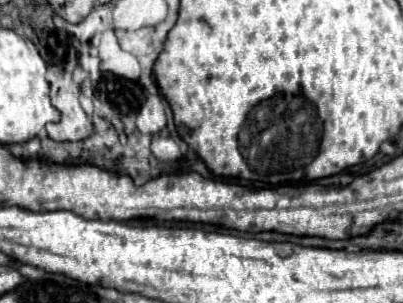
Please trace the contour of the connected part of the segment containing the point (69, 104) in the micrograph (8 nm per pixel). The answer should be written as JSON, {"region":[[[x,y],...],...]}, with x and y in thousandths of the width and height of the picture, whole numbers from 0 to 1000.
{"region":[[[166,234],[127,274],[127,340],[151,366],[151,393],[117,413],[117,446],[132,465],[206,465],[231,439],[231,406],[201,360],[196,314],[196,281]]]}

